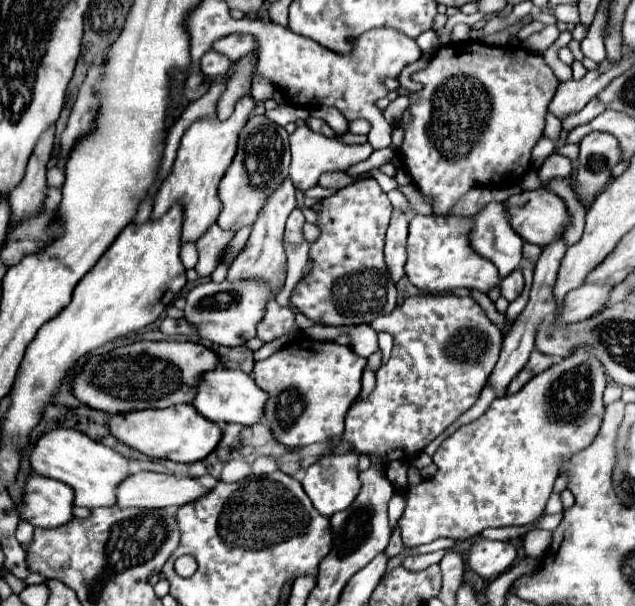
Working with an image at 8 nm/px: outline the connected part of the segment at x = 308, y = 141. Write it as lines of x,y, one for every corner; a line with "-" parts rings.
297,127
295,133
289,137
289,141
291,141
289,177
295,185
295,189
299,189
303,193
317,185
319,175
323,171
343,171
343,169
347,171
351,165
355,165
359,161
365,161
373,153
373,147
369,143
365,143
365,145
345,145
345,153
343,153
343,143
339,141
339,137
327,139
321,133
313,133
309,127

